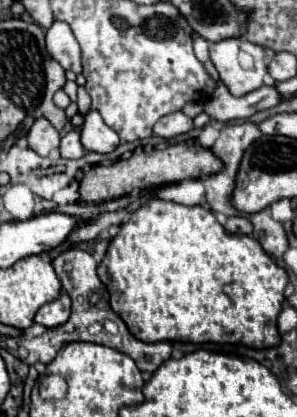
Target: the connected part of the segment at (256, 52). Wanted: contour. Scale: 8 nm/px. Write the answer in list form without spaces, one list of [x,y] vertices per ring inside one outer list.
[[[242,37],[212,43],[210,61],[214,63],[222,83],[236,97],[260,89],[268,75],[266,49]]]

